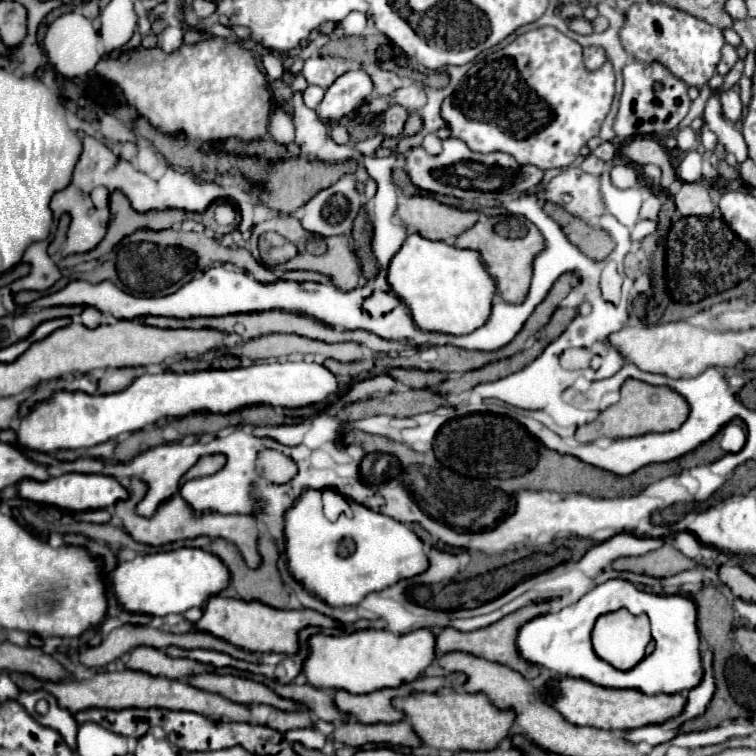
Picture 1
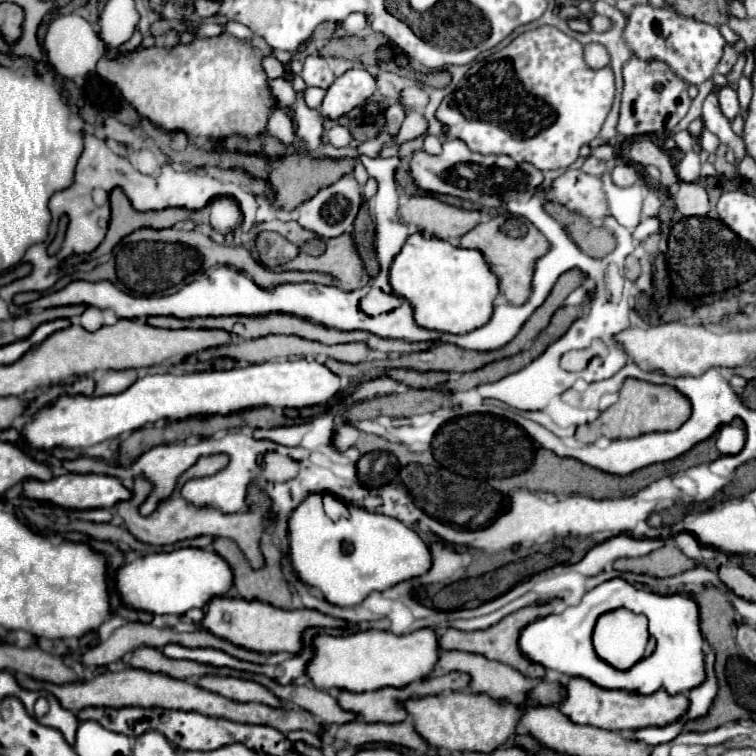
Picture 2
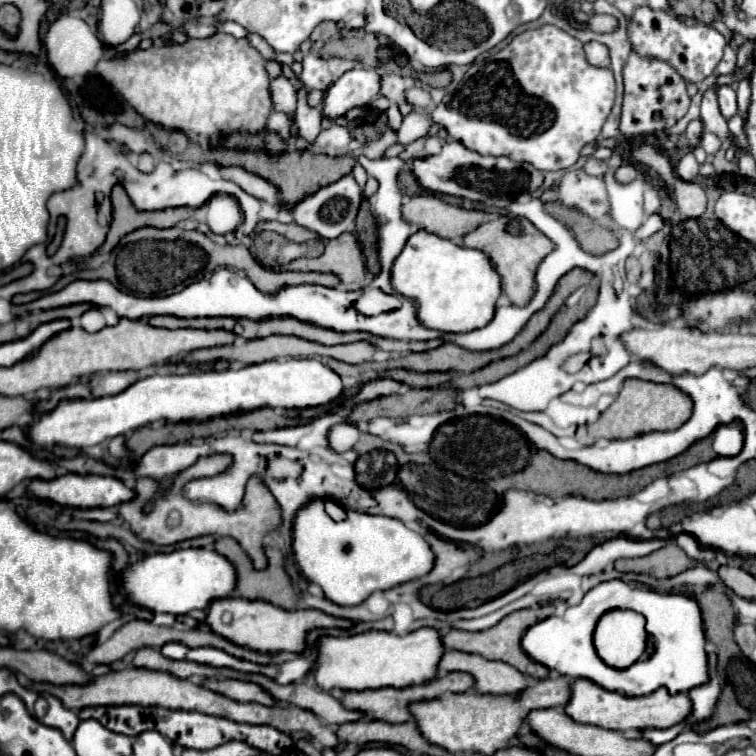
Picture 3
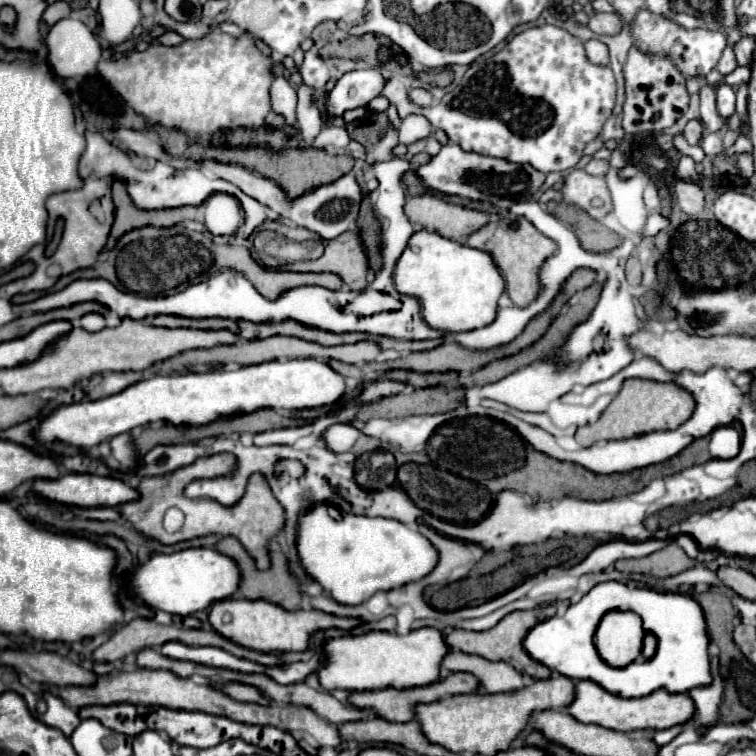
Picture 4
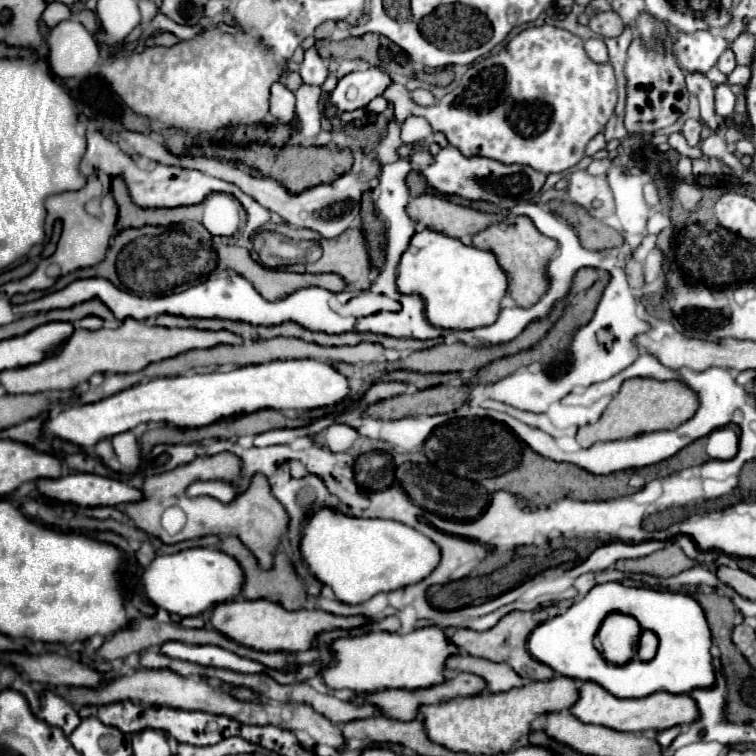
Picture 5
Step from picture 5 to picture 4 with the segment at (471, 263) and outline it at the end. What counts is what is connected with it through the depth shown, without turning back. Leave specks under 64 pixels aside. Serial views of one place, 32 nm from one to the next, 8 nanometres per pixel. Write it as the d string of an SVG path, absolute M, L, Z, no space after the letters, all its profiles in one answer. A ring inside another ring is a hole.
M414 232L402 252L394 284L400 294L416 296L422 302L422 318L438 330L466 332L494 322L498 298L504 294L504 276L488 252L458 244L436 232Z

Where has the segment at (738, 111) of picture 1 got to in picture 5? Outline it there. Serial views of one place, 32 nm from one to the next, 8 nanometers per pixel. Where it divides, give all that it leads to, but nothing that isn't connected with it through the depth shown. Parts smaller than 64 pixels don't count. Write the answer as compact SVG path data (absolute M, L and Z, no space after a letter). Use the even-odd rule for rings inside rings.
M718 84L714 90L714 110L718 116L726 118L734 112L734 104L736 104L736 96L732 94L728 84Z

